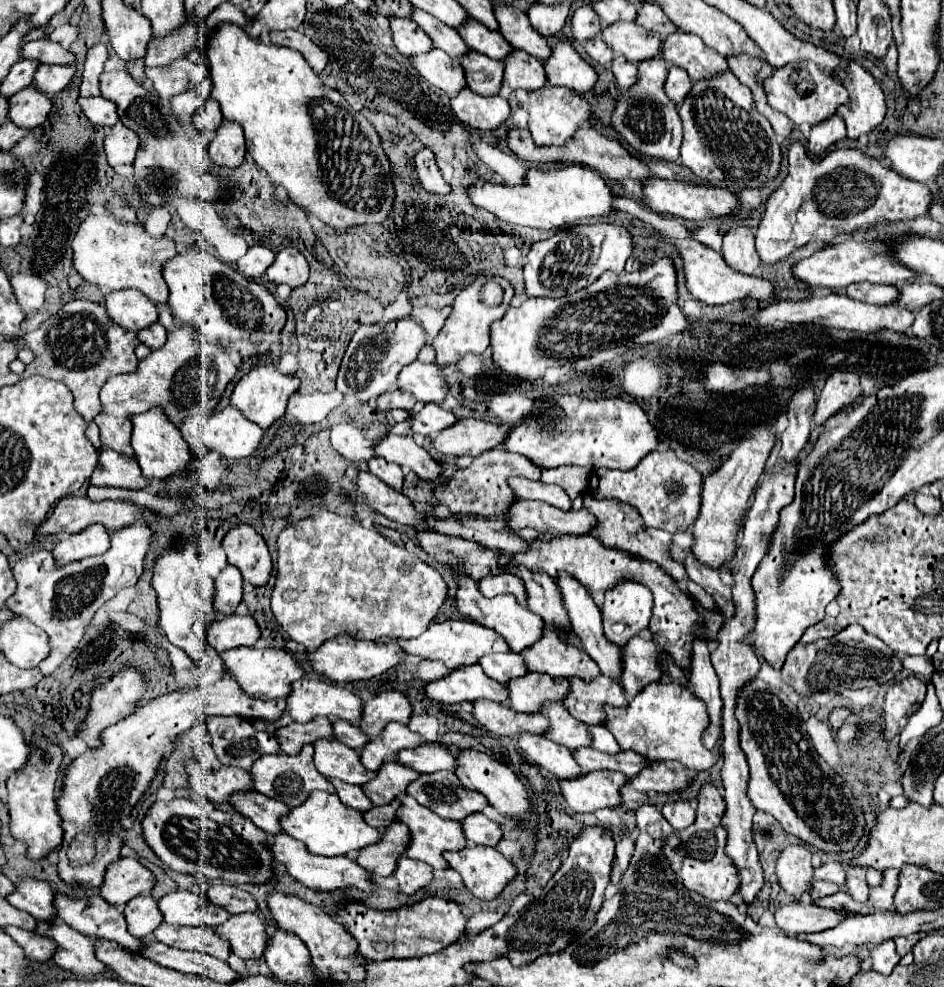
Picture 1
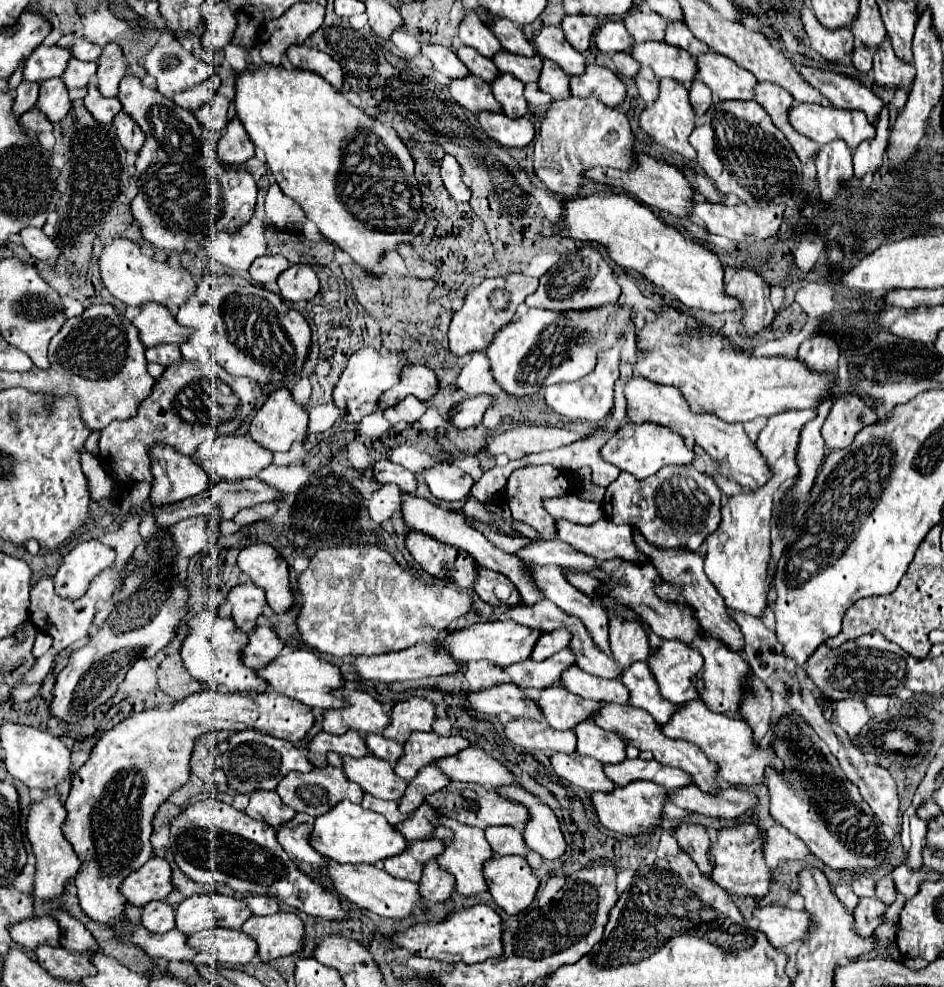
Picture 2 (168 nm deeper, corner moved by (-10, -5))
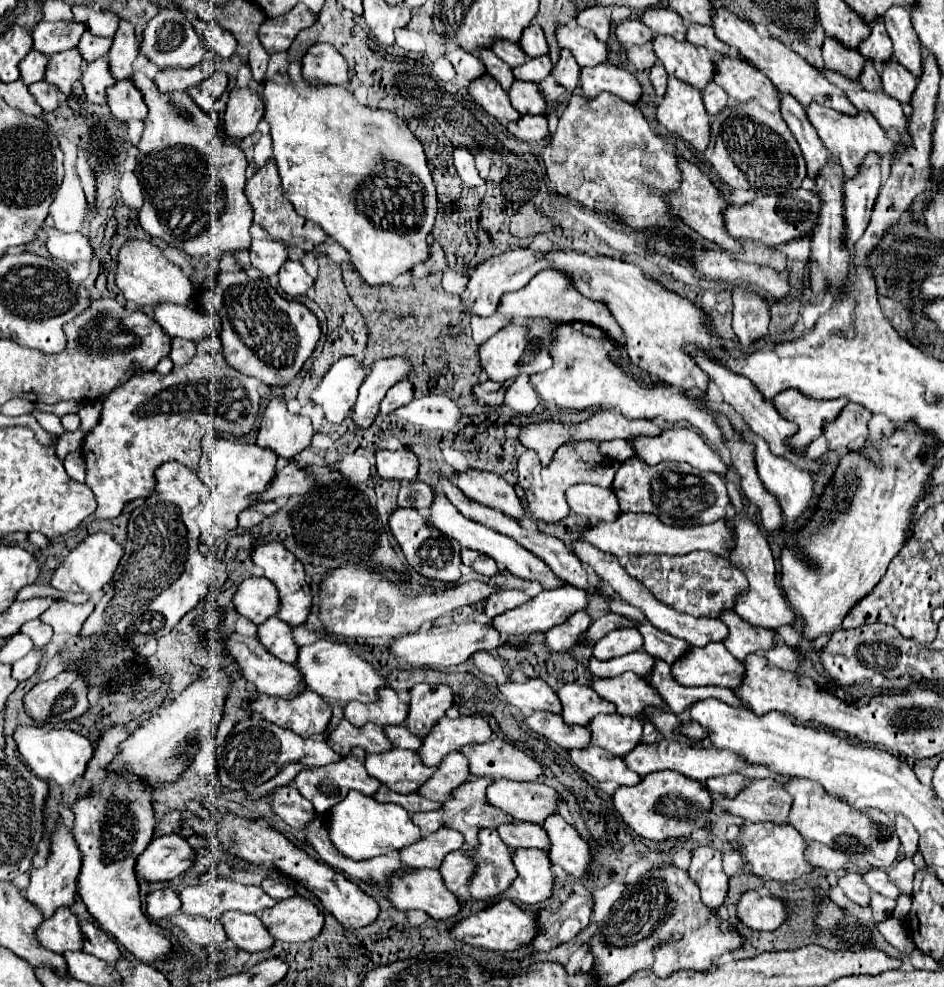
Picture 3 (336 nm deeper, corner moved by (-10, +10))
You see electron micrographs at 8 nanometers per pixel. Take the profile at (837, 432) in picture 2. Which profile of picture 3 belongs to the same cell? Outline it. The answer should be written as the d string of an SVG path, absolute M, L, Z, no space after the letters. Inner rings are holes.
M848 402L842 412L836 416L836 420L824 424L824 436L830 442L830 450L846 446L854 448L860 440L866 442L868 436L868 420L872 418L872 412L866 410L862 404Z

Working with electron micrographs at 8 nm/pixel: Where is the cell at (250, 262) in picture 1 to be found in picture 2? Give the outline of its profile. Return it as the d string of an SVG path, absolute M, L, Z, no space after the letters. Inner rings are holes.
M264 255L264 257L258 257L252 261L250 265L250 277L260 283L260 285L266 285L266 283L272 283L278 279L278 275L282 271L286 271L290 267L290 263L282 257L282 255Z

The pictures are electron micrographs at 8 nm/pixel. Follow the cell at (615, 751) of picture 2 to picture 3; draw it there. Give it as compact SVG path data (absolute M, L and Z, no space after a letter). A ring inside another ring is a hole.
M598 714L588 724L592 744L616 754L626 756L642 740L642 722L638 718L620 714Z

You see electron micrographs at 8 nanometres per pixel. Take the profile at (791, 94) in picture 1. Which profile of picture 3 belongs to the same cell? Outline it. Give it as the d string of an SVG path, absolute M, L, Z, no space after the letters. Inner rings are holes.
M812 102L810 106L806 106L806 116L812 122L812 126L816 128L824 146L832 152L832 156L840 158L846 178L856 174L856 166L862 162L866 152L878 152L882 156L896 152L896 144L886 138L882 126L874 120L874 116L870 116L870 112L858 112L858 116L846 116L842 112L836 112L832 108Z

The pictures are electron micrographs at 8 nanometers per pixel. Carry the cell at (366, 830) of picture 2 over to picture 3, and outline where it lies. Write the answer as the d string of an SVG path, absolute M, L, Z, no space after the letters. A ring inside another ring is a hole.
M352 790L342 802L338 802L328 812L328 834L338 852L352 860L366 860L380 854L388 854L390 850L400 850L404 846L414 844L422 834L416 824L412 824L410 814L406 818L406 810L398 804L380 804L372 796L364 796Z

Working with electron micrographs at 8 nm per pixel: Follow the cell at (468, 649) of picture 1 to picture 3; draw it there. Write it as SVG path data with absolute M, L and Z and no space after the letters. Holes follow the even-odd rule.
M570 584L550 590L550 592L540 592L536 598L530 600L530 604L522 604L514 610L506 610L504 614L498 614L492 618L492 628L498 630L504 638L508 636L530 636L530 634L544 634L546 630L550 630L552 626L558 626L562 622L568 620L568 616L572 616L576 610L584 610L586 606L586 592L582 592L580 588L574 588Z

